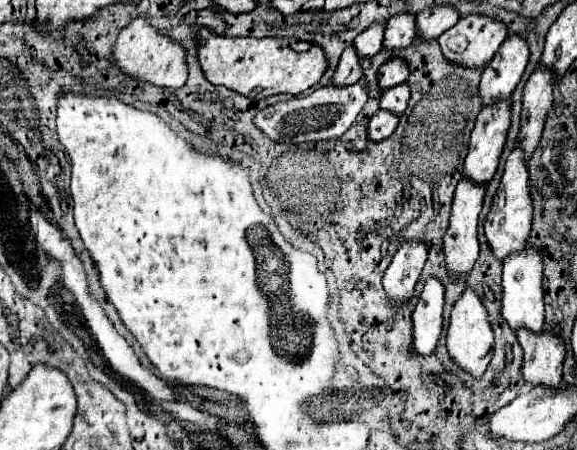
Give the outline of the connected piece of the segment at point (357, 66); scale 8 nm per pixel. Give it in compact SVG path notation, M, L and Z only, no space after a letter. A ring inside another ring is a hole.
M350 44L342 58L340 58L340 64L336 68L336 74L332 78L332 84L336 86L344 86L344 84L354 84L358 82L360 78L364 76L364 70L362 70L362 64L360 64L360 56L356 54L356 48L354 44Z

